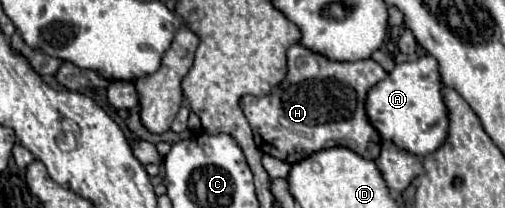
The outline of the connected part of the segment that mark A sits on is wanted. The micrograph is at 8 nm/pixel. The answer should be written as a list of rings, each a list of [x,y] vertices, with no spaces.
[[[424,55],[418,61],[398,63],[384,81],[368,91],[366,113],[382,139],[390,139],[418,157],[434,153],[448,137],[448,109],[442,97],[438,61],[432,55]]]

